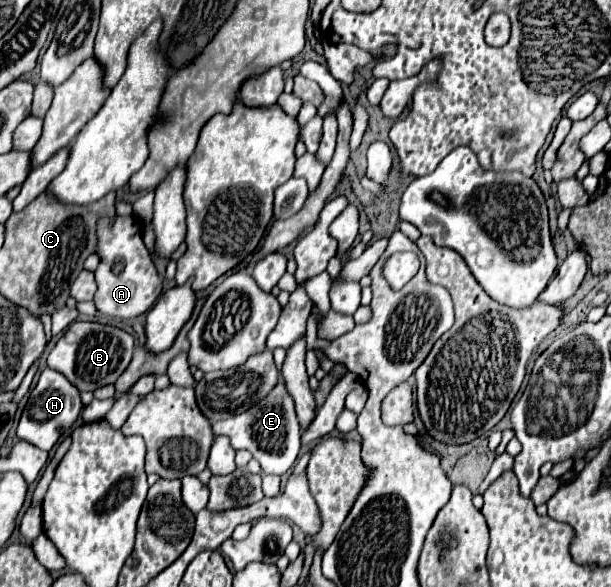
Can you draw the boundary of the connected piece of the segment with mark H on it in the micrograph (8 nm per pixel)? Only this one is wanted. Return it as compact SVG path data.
M45 368L39 376L35 390L31 392L31 396L25 404L23 416L17 426L17 436L21 440L27 440L27 442L39 446L41 450L49 452L55 446L55 442L61 438L61 434L73 426L73 422L79 418L81 410L83 410L83 402L81 402L79 390L61 372Z

